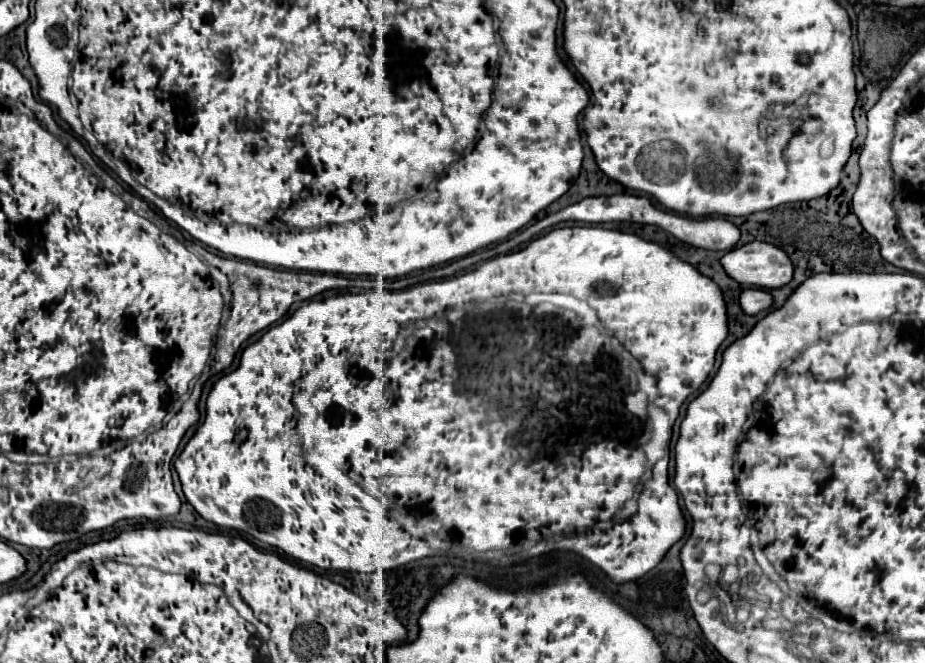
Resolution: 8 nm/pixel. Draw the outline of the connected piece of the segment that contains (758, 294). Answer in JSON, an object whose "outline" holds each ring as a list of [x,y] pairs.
{"outline":[[[748,288],[740,294],[740,306],[746,314],[760,314],[760,312],[768,310],[772,306],[772,302],[774,302],[774,298],[766,290]]]}

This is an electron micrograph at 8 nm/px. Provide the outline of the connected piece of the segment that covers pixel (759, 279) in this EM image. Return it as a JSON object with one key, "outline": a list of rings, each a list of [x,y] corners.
{"outline":[[[750,242],[730,250],[722,260],[730,278],[742,286],[782,288],[792,280],[792,262],[788,254],[768,242]]]}

